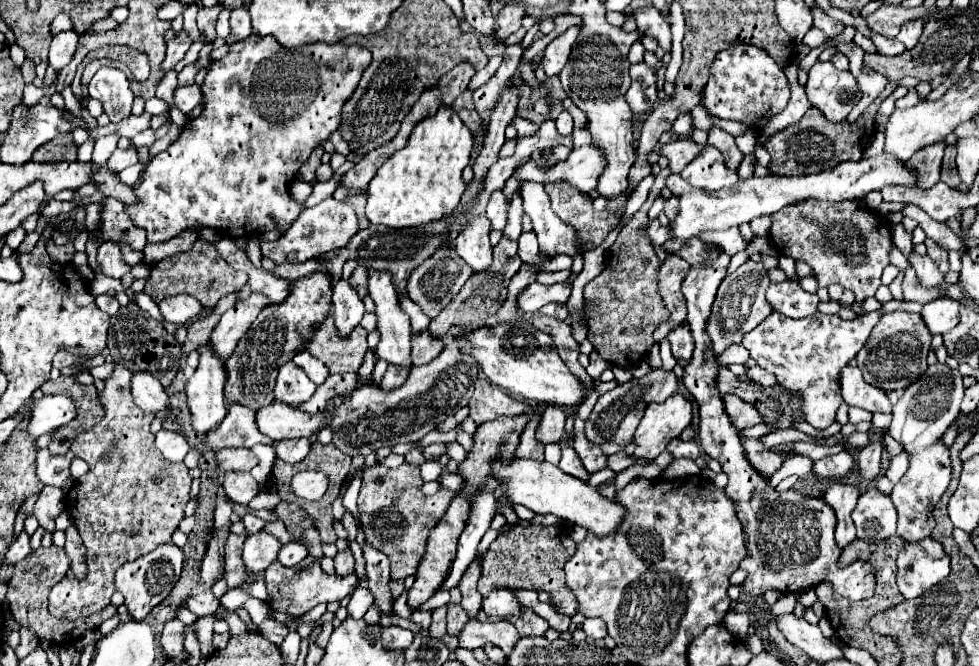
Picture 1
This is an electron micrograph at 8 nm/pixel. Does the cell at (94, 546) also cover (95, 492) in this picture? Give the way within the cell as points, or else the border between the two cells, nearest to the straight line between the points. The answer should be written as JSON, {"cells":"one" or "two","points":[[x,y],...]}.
{"cells":"one","points":[[86,525]]}

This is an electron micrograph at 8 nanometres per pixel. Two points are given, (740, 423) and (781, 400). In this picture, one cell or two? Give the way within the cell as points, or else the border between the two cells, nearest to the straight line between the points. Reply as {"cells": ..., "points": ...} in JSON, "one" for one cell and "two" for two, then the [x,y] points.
{"cells":"two","points":[[722,394],[732,393],[741,397],[741,399],[744,399],[745,401],[752,403],[761,412],[761,415],[763,415],[764,423]]}

